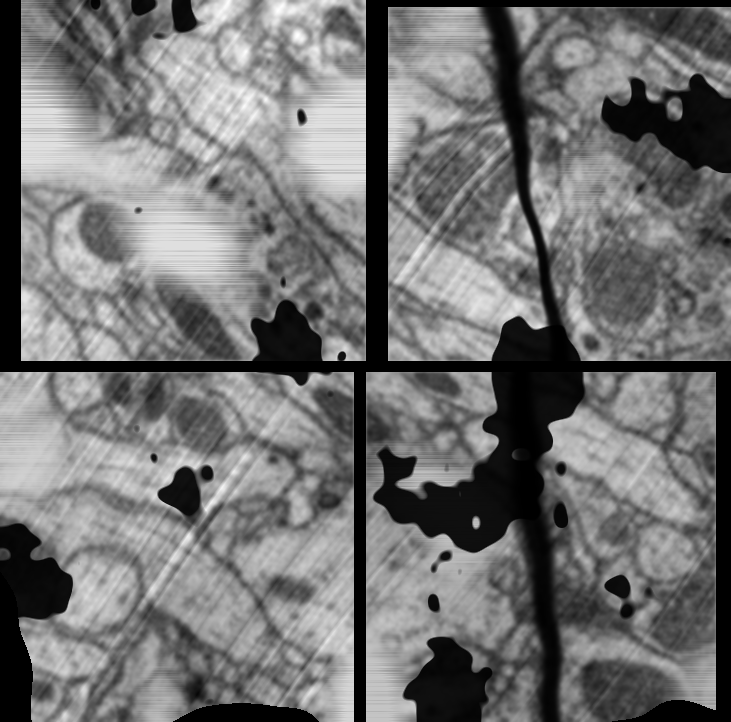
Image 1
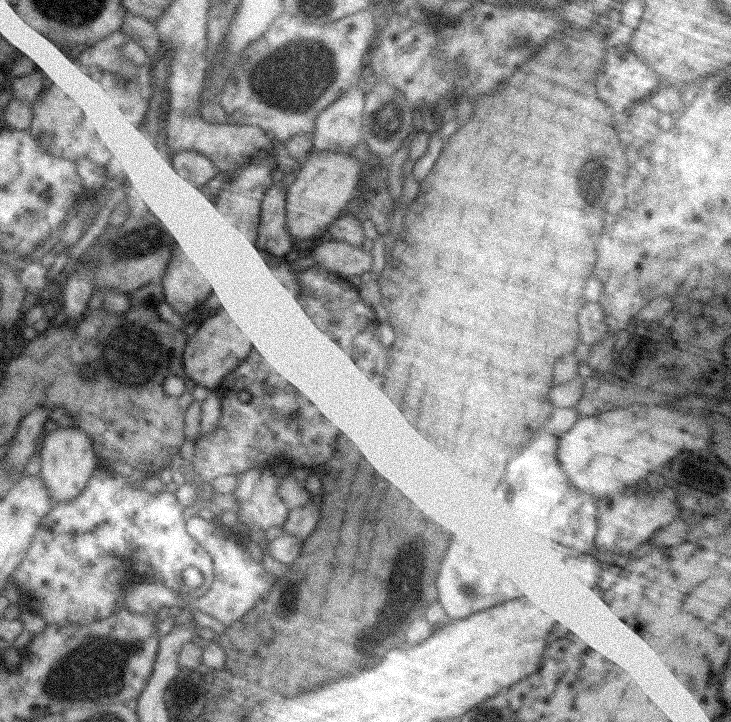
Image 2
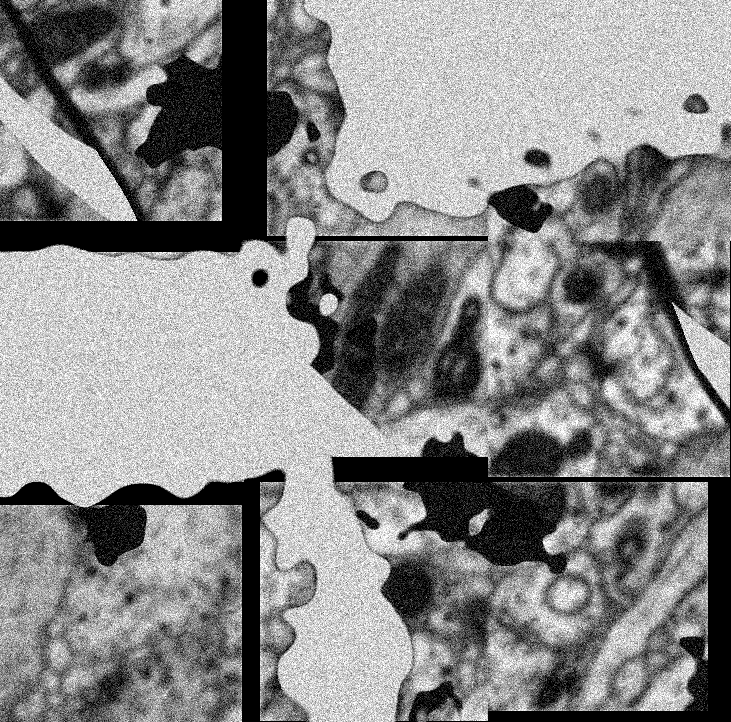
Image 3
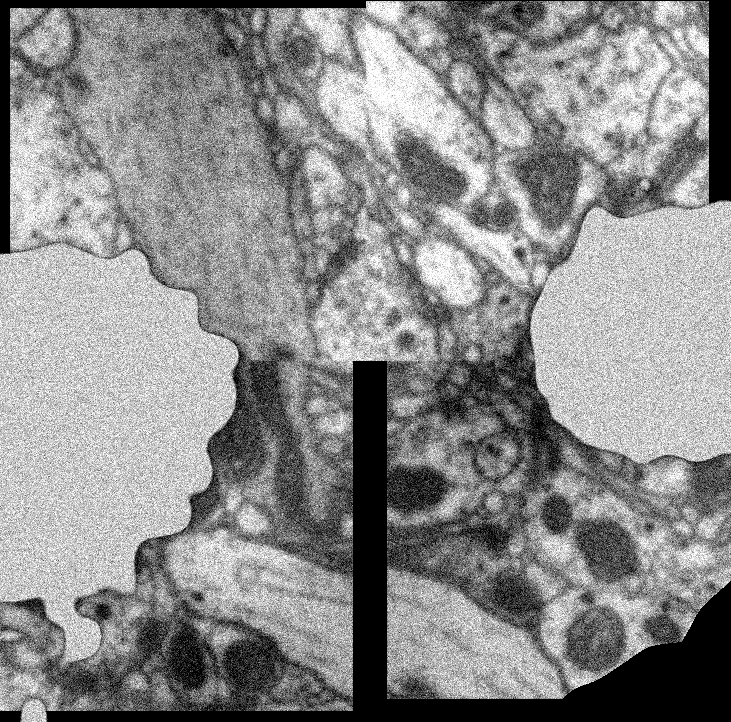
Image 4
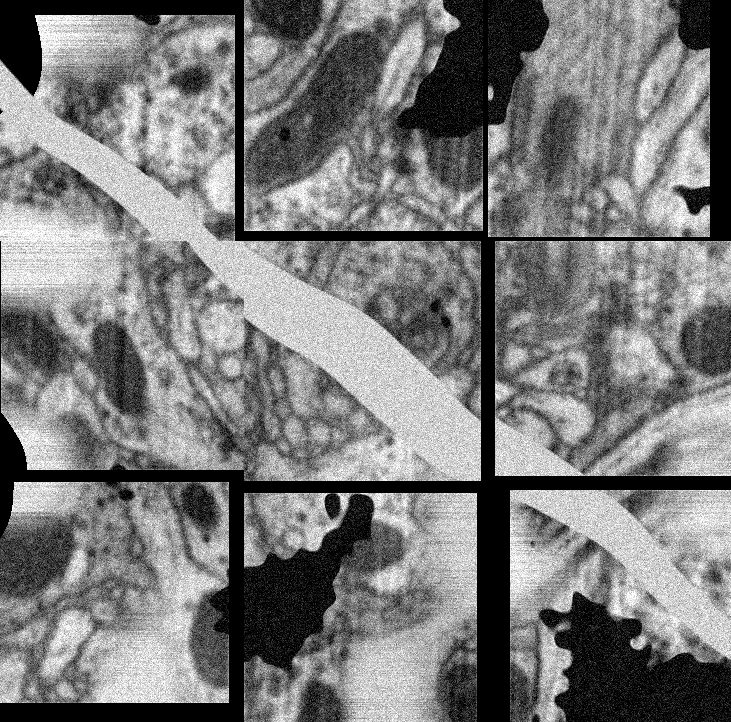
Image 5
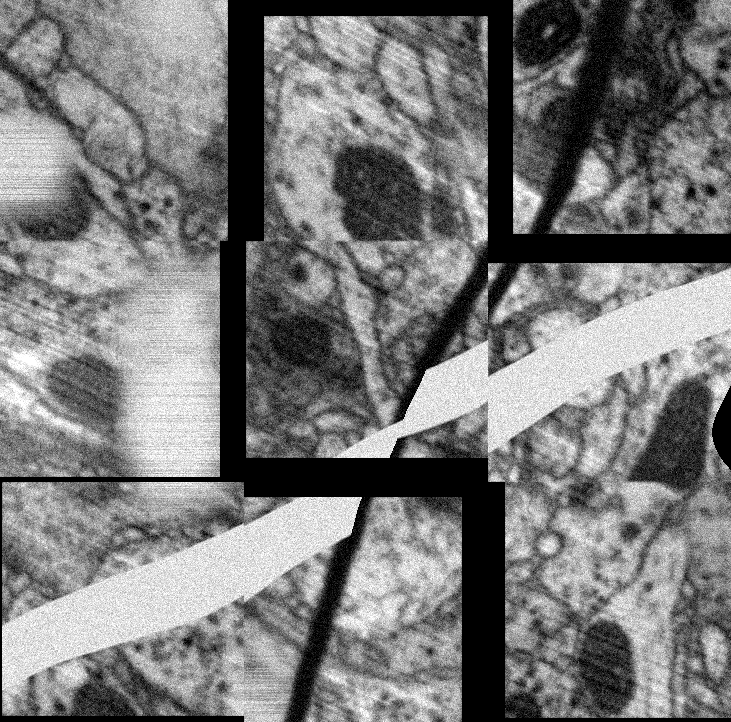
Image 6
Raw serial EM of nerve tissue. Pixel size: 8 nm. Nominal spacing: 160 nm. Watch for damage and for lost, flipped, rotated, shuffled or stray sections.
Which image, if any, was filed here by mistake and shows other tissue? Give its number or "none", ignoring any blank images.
1

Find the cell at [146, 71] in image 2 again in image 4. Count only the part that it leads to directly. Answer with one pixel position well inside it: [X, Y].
[561, 8]

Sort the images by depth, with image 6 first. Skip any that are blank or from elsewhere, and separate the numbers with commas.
6, 5, 4, 3, 2

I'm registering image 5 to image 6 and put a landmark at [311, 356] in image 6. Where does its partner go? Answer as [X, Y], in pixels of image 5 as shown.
[541, 319]

